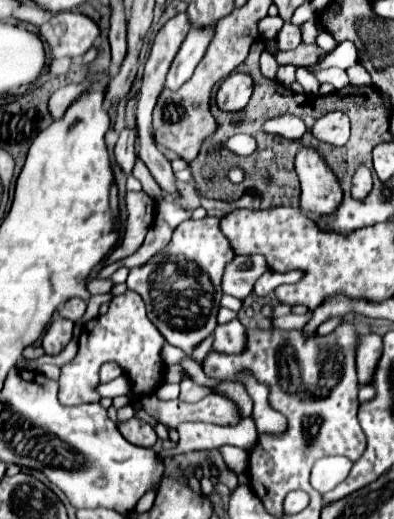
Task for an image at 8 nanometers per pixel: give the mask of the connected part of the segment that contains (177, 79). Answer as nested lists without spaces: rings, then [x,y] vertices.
[[[207,27],[207,29],[191,29],[189,35],[185,37],[181,49],[177,51],[177,57],[173,59],[169,73],[165,77],[165,89],[175,91],[179,89],[185,81],[191,79],[197,63],[203,59],[207,45],[213,39],[215,29]]]

